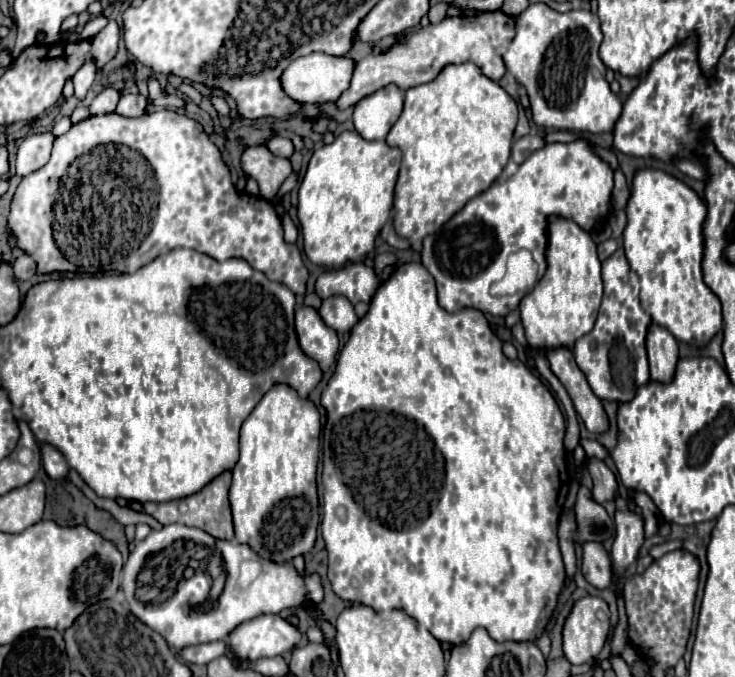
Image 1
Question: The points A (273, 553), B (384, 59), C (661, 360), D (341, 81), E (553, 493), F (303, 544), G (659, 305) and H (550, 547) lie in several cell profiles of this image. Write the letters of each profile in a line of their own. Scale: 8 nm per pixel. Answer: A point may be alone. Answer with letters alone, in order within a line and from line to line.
A F
B
C
D
E H
G

